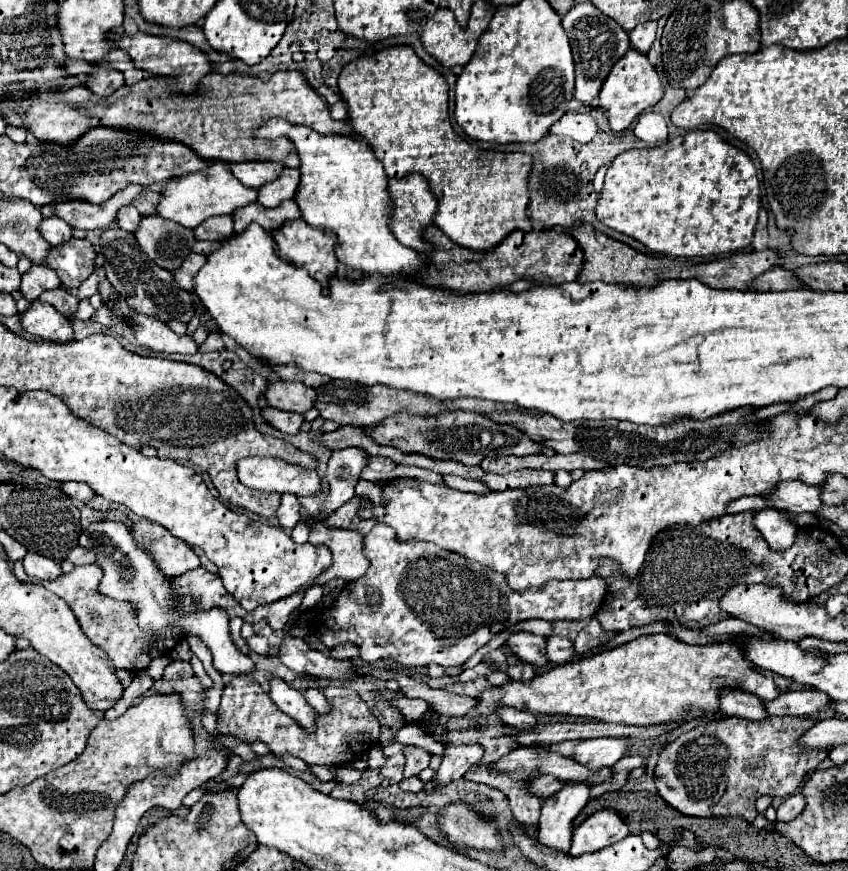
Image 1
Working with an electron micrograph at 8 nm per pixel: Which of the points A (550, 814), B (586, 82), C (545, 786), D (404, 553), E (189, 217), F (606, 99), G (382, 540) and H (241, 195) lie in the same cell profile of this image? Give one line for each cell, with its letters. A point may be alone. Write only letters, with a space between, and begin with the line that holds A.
A
B
C
D G
E H
F

